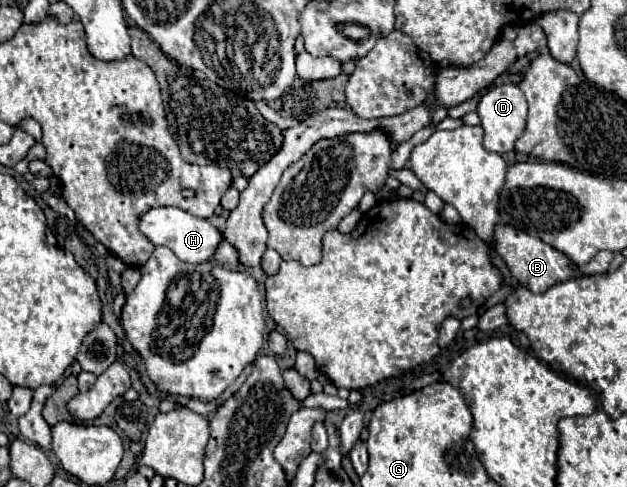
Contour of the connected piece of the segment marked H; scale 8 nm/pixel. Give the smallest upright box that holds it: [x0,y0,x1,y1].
[138,207,222,263]

